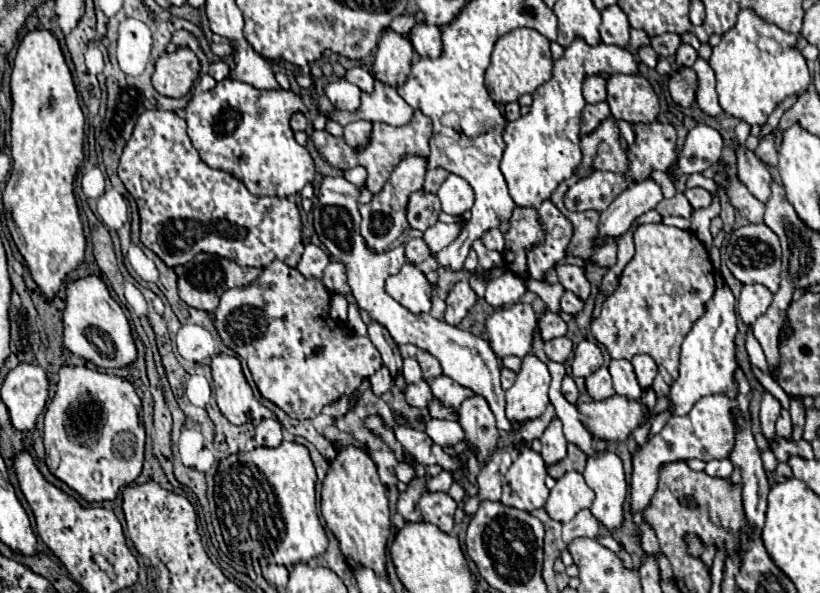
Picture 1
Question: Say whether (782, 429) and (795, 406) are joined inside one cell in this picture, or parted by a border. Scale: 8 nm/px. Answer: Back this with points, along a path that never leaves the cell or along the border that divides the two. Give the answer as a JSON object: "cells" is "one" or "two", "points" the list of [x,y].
{"cells":"two","points":[[788,439],[792,435],[792,421],[789,410]]}

